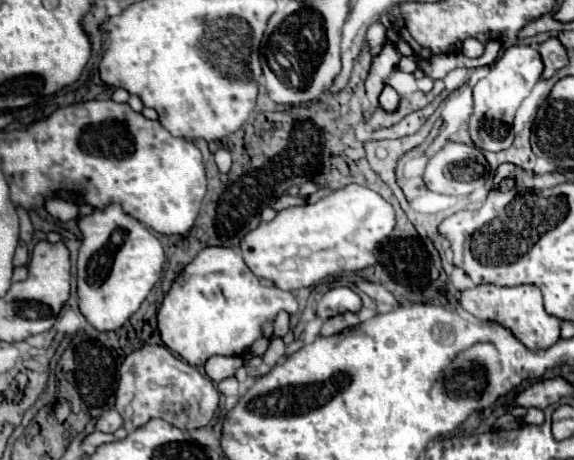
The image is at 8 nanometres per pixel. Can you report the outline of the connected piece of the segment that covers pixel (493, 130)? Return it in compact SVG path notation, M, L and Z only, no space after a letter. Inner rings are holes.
M510 46L504 56L500 60L496 60L488 72L488 76L484 76L482 80L476 82L476 86L472 88L474 92L474 124L468 122L468 130L470 130L470 138L478 148L490 150L490 152L500 152L504 148L508 148L514 140L514 136L504 136L514 120L514 114L520 106L520 102L530 94L532 86L538 82L540 74L544 70L544 64L540 62L540 54L538 50L530 48L530 46ZM472 126L478 128L478 136L472 136Z

